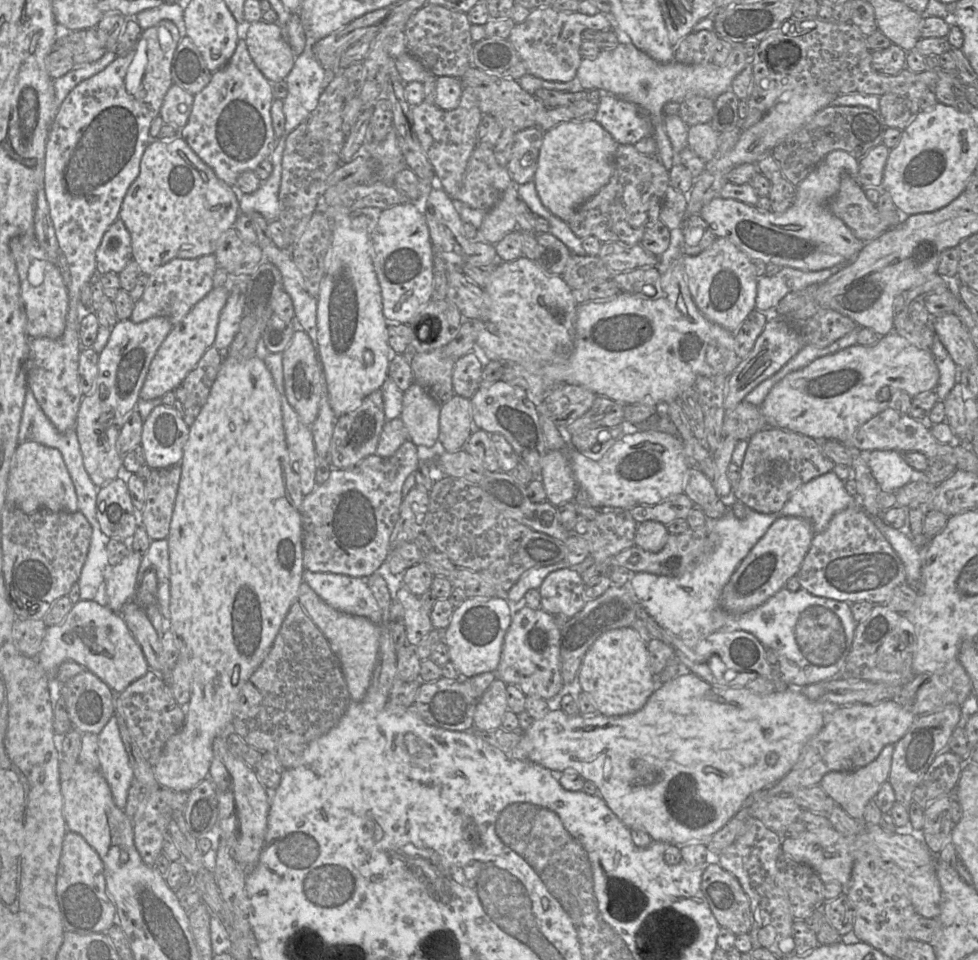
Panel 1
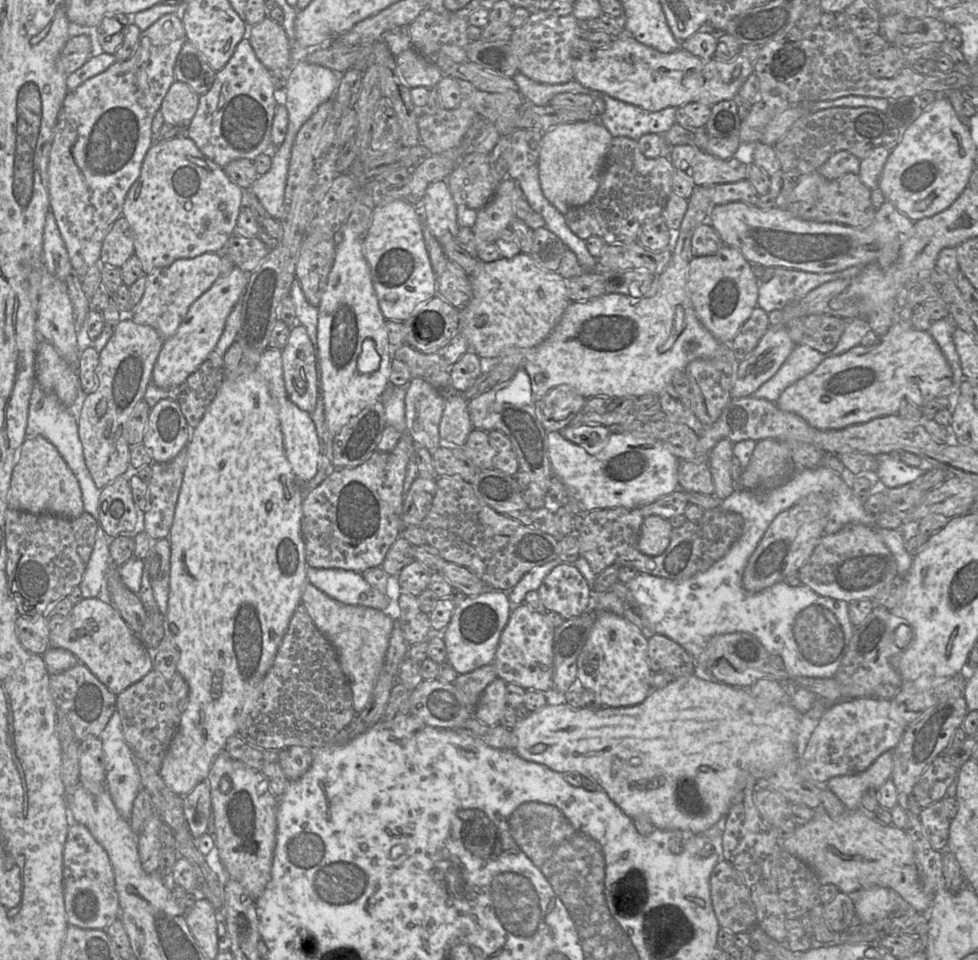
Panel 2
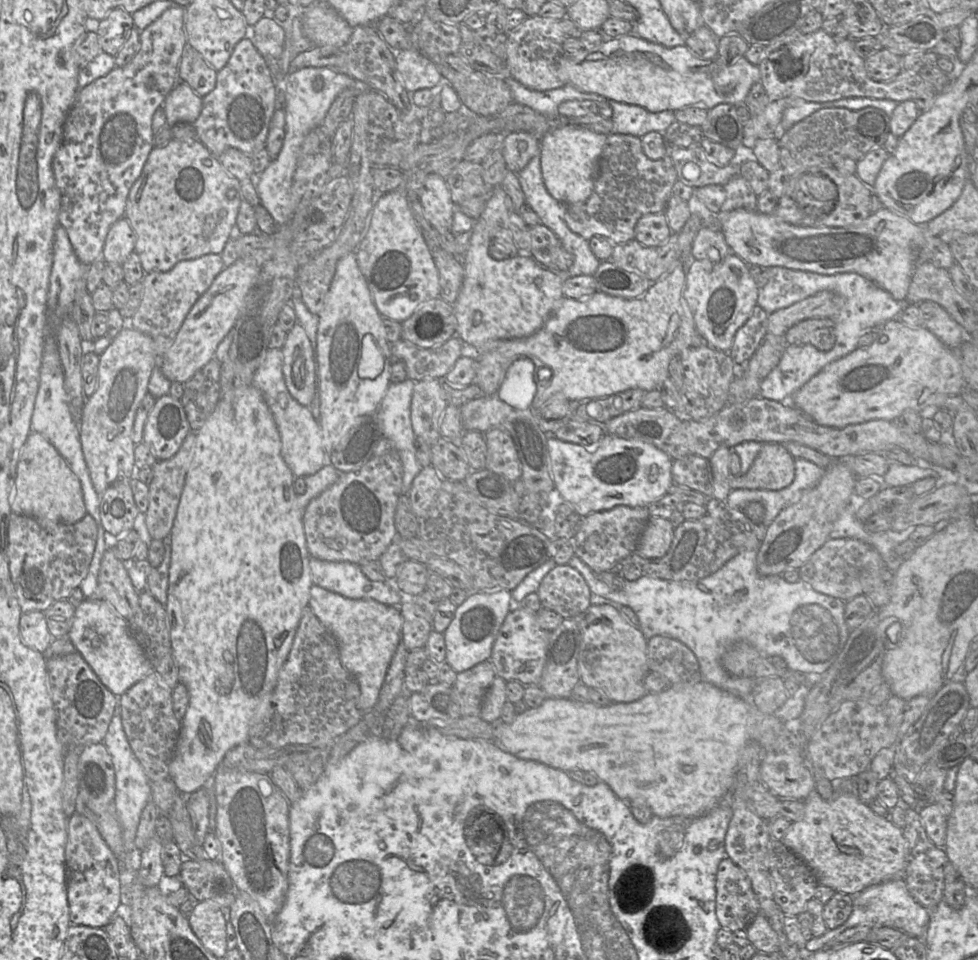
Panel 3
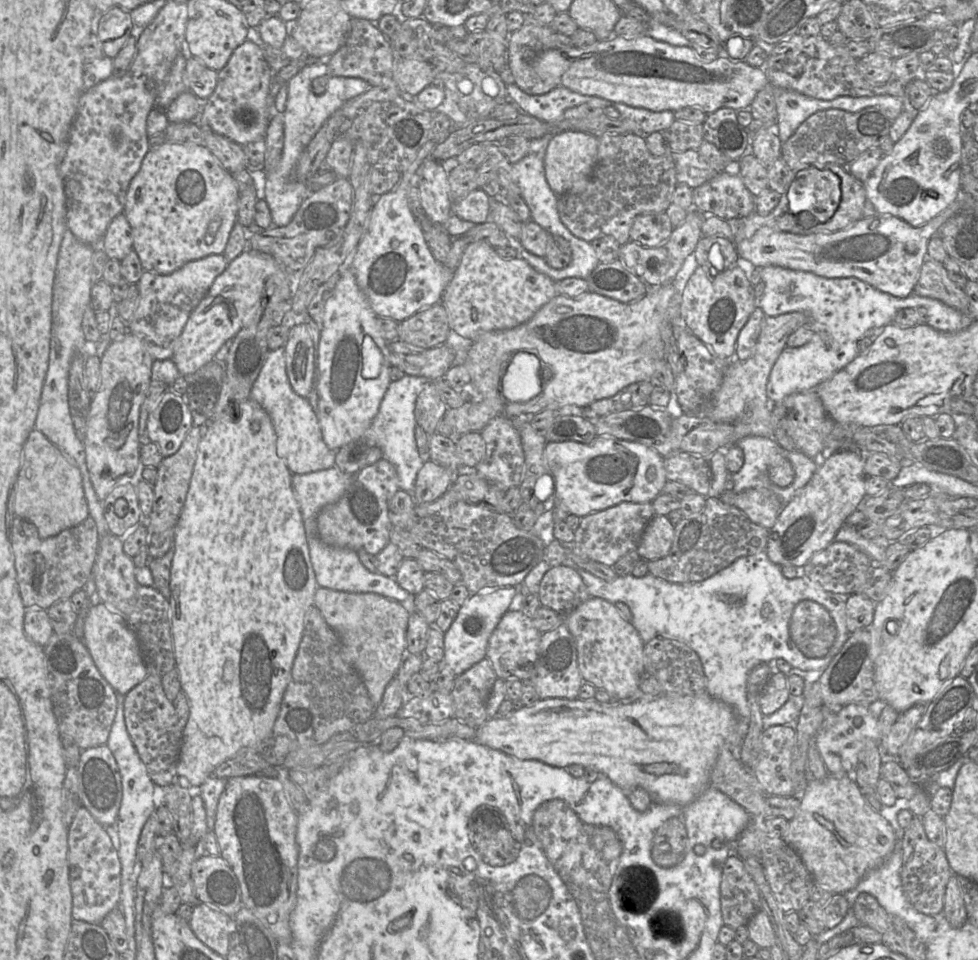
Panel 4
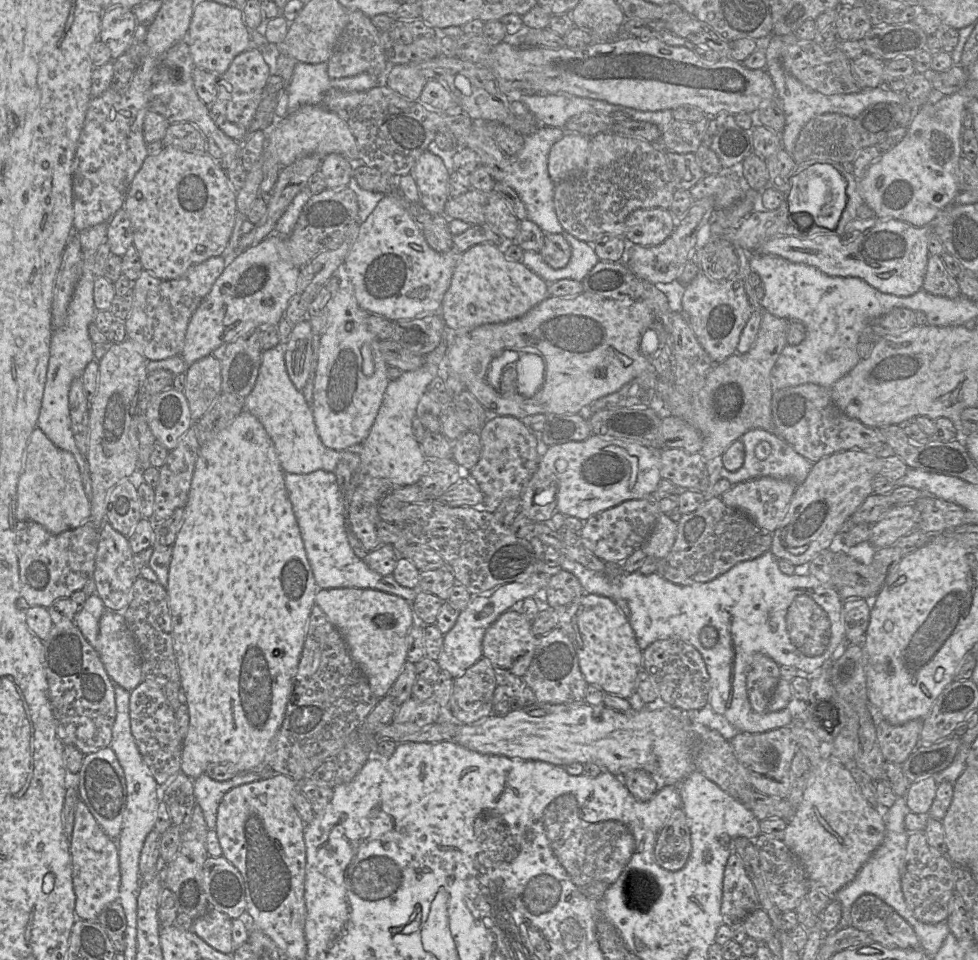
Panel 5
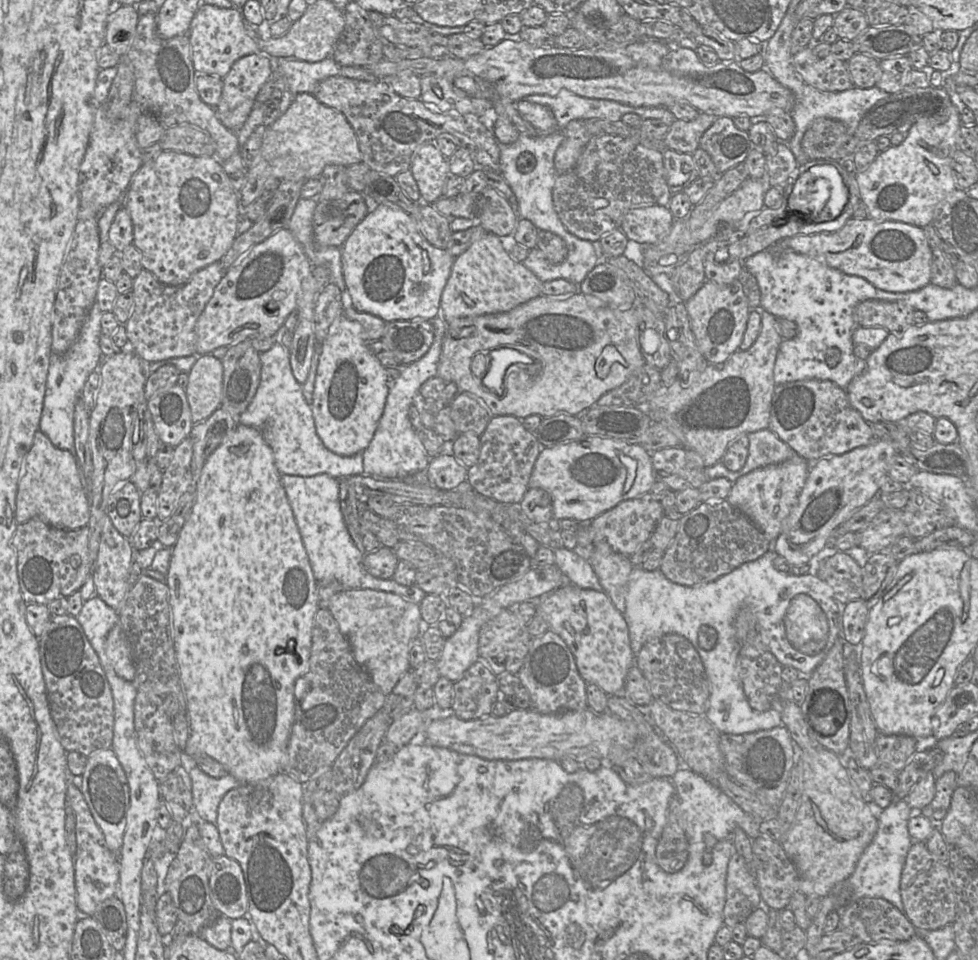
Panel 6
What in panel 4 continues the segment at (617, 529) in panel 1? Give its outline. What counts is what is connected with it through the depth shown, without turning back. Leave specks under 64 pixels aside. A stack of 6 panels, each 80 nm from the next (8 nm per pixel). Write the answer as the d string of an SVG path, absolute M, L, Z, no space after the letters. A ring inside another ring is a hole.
M621 502L605 510L590 513L581 519L578 529L574 532L572 551L612 567L621 557L637 549L645 528L655 515L652 502Z

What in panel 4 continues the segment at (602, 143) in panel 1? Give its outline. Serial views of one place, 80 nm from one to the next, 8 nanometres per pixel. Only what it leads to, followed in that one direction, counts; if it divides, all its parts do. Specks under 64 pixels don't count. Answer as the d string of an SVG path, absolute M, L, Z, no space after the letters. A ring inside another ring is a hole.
M563 131L553 135L545 153L544 168L546 180L557 196L585 191L597 161L598 139L581 131Z

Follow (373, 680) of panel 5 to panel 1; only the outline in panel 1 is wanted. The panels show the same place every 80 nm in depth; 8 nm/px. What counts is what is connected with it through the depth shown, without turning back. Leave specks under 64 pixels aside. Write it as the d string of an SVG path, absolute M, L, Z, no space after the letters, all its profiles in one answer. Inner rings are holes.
M306 582L300 585L297 602L329 642L339 661L351 702L361 702L369 689L376 665L380 628L363 616L350 615L332 608Z

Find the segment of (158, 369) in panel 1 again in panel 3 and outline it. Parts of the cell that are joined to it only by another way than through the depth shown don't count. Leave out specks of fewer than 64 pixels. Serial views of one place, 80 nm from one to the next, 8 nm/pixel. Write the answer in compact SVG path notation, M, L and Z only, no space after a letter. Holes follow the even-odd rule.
M239 258L218 274L188 312L173 344L159 358L159 367L166 378L171 382L185 383L215 357L217 346L234 327L244 306L245 297L259 272L259 267L249 265Z

